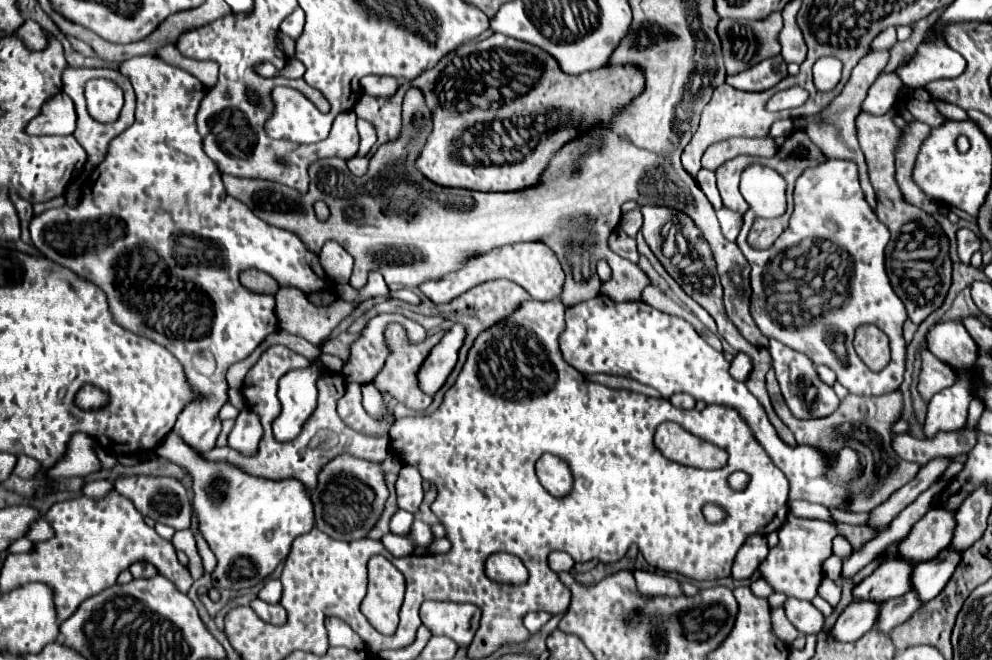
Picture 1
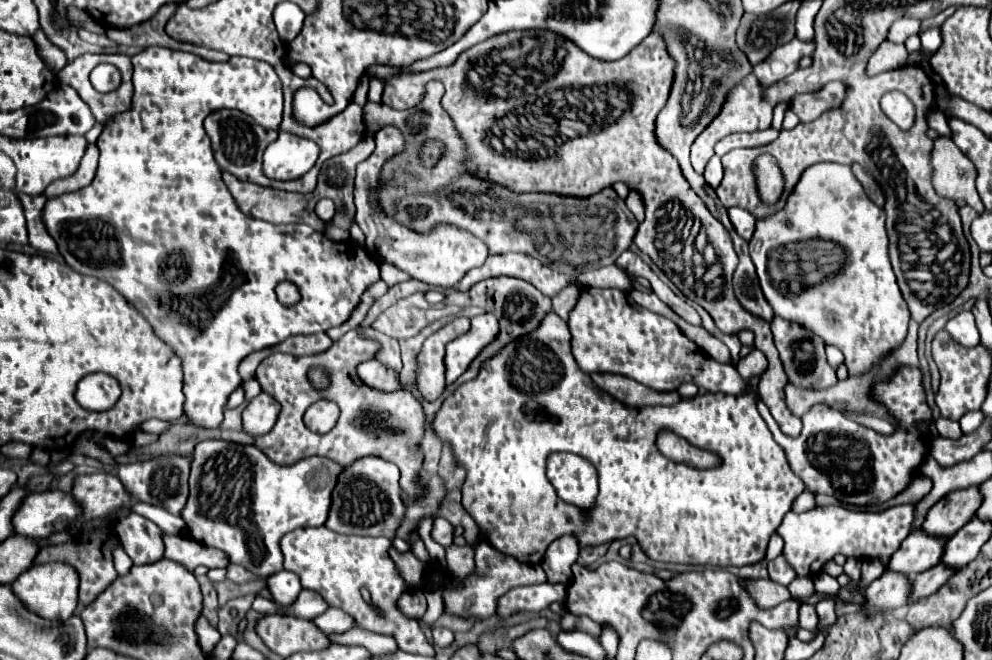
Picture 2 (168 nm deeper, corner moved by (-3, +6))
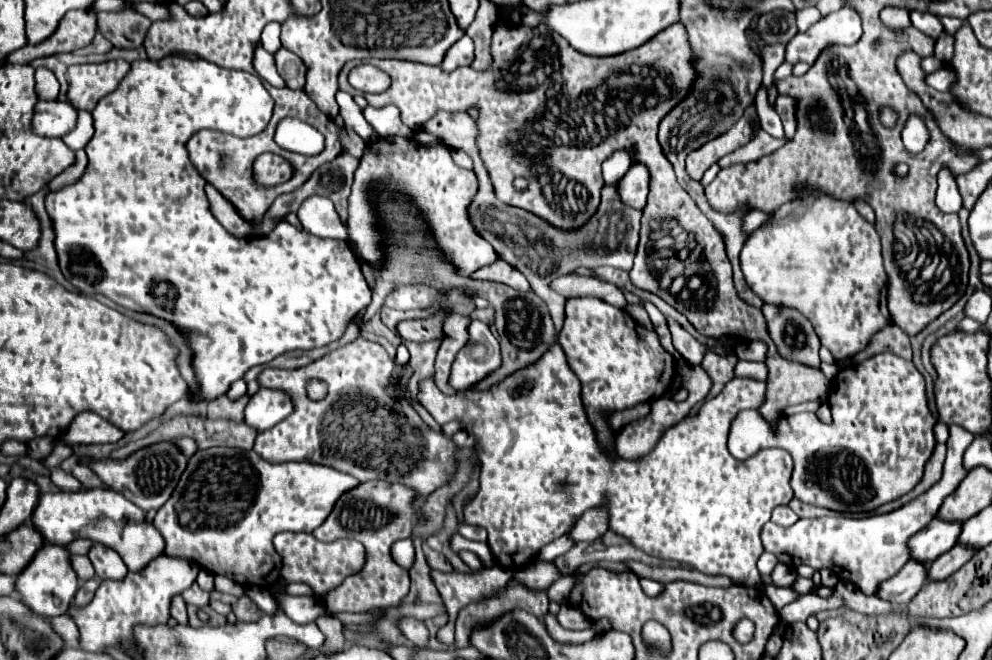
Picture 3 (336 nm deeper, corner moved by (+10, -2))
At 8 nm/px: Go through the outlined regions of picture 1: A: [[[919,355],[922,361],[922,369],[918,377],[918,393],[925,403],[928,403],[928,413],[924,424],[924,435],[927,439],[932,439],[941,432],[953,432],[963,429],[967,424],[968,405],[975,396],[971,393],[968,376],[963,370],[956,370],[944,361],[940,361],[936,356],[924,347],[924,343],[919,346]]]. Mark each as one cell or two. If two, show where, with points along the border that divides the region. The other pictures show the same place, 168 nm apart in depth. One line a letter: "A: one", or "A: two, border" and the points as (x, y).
A: two, border (957, 370), (960, 375), (957, 380), (950, 386), (939, 390), (928, 403)

